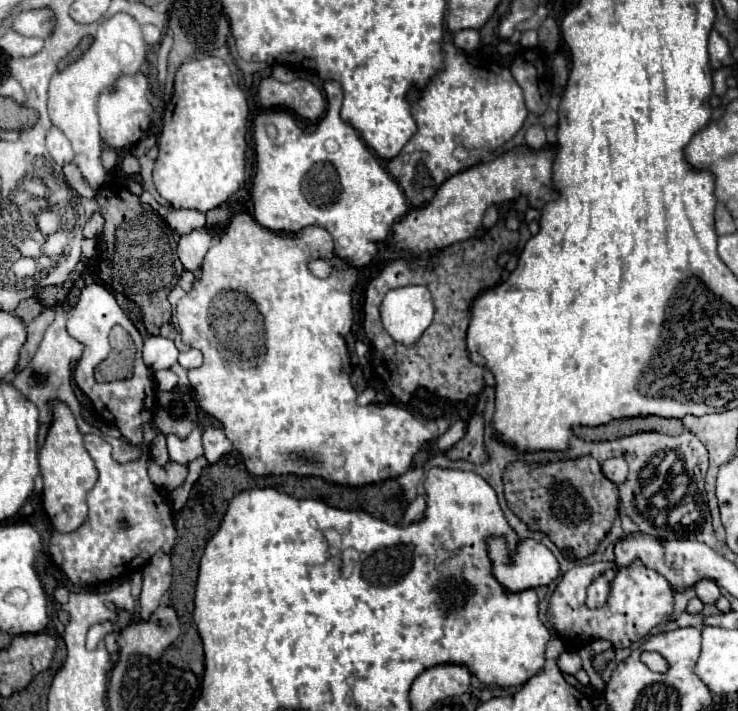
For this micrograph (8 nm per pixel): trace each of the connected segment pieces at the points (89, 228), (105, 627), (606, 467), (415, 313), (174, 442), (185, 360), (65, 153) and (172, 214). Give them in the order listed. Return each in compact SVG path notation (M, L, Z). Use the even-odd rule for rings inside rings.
M96 212L84 226L84 236L86 238L98 238L98 234L102 232L102 226L104 226L104 218L100 216L100 212Z
M102 622L102 624L94 624L90 630L88 630L88 638L86 638L86 648L88 650L94 650L96 644L106 636L114 632L114 624L112 622Z
M610 458L610 460L606 460L602 464L602 472L614 484L622 484L626 480L626 476L628 476L628 464L622 458Z
M423 285L392 289L384 296L380 312L384 328L396 342L414 344L432 322L432 294Z
M198 424L192 434L186 438L186 440L179 439L172 434L166 436L166 444L168 444L168 454L170 454L170 460L174 462L180 462L180 464L190 464L192 460L196 460L198 456L202 456L202 432L204 432L204 426Z
M188 348L186 352L182 352L178 356L178 364L186 370L192 370L192 368L198 368L202 364L202 352L196 350L196 348Z
M52 128L46 136L46 146L48 146L48 152L50 156L54 158L56 164L66 164L66 162L72 162L74 154L72 154L72 146L70 146L70 140L58 130L58 128Z
M142 192L140 200L142 200L142 202L148 202L154 210L158 210L158 214L160 214L178 234L188 234L188 232L192 232L192 230L196 230L196 228L202 228L202 226L206 224L204 214L198 212L198 210L174 210L174 208L164 208L164 206L160 206L160 204L152 198L152 194L148 194L148 192Z

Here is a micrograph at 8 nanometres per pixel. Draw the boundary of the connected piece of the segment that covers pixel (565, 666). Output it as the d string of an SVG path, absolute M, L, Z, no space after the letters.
M564 650L560 656L558 656L558 668L560 672L566 672L566 674L576 674L582 666L580 666L580 656L576 652L570 652L570 650Z

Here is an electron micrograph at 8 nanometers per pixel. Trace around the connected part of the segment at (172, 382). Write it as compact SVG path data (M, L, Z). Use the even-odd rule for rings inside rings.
M156 370L154 372L154 382L158 390L172 390L178 382L178 376L172 370Z

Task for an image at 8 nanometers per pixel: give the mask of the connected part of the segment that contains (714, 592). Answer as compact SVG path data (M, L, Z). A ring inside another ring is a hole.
M700 580L696 586L696 596L704 602L704 604L716 604L716 600L722 596L720 588L712 582L712 580Z

